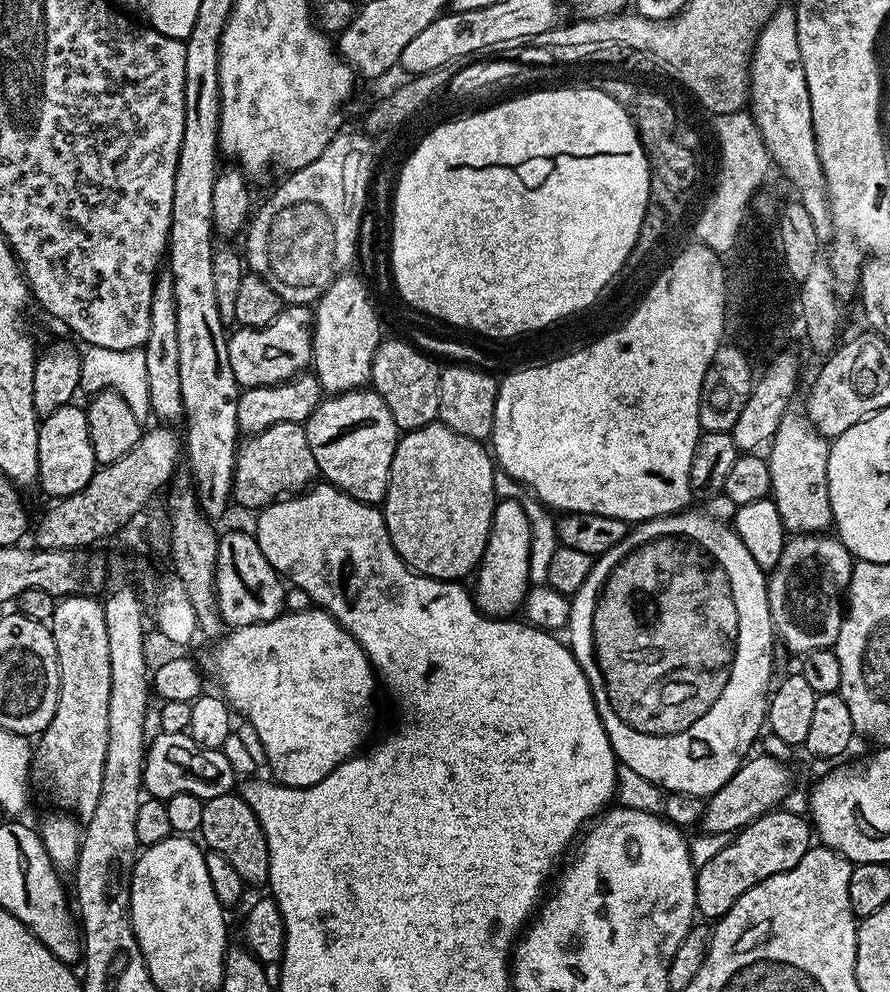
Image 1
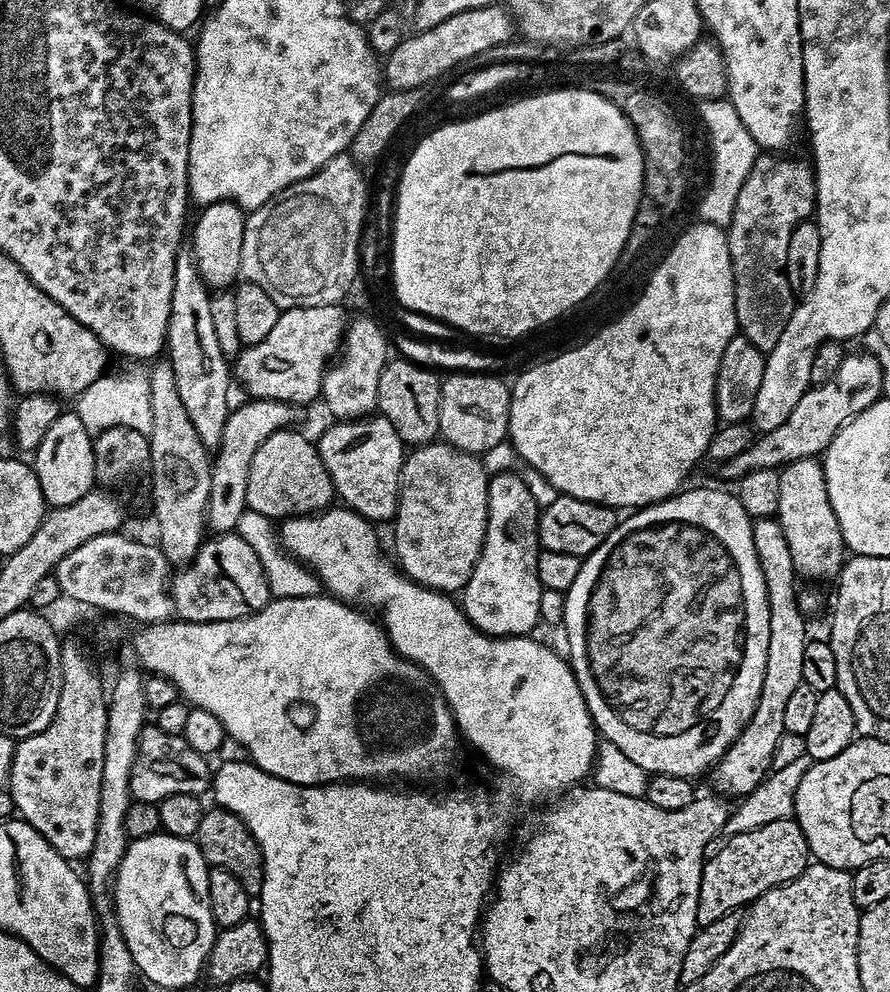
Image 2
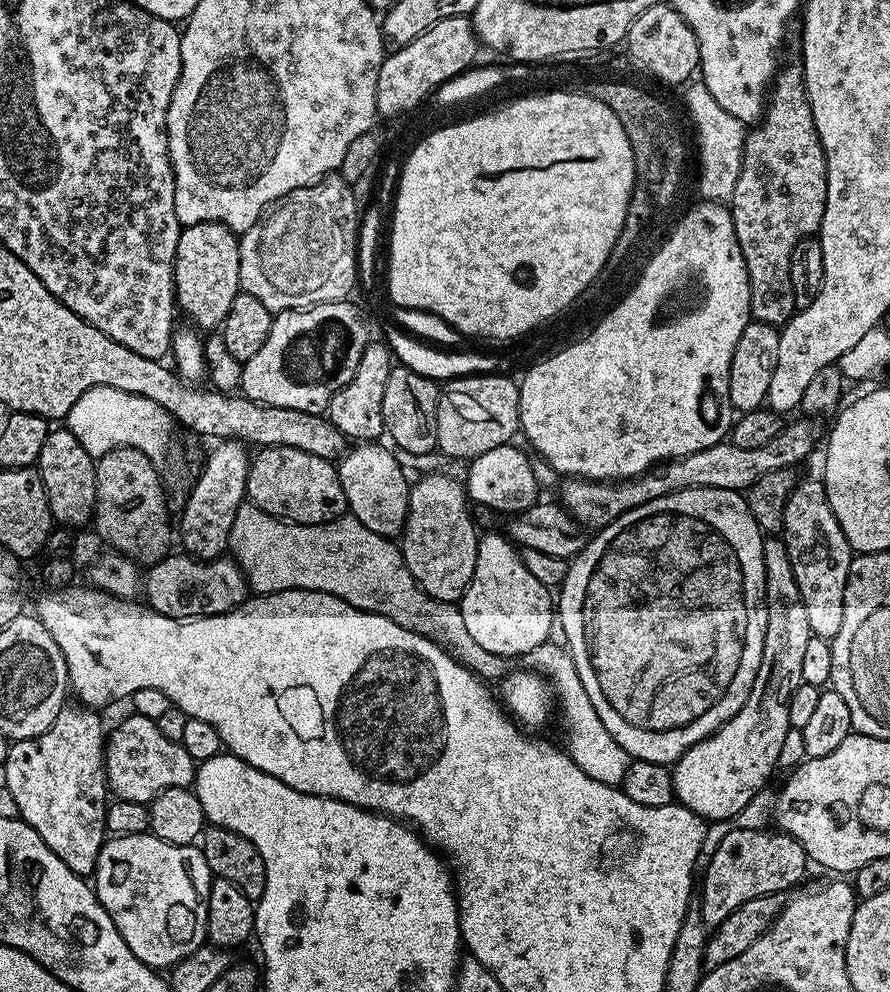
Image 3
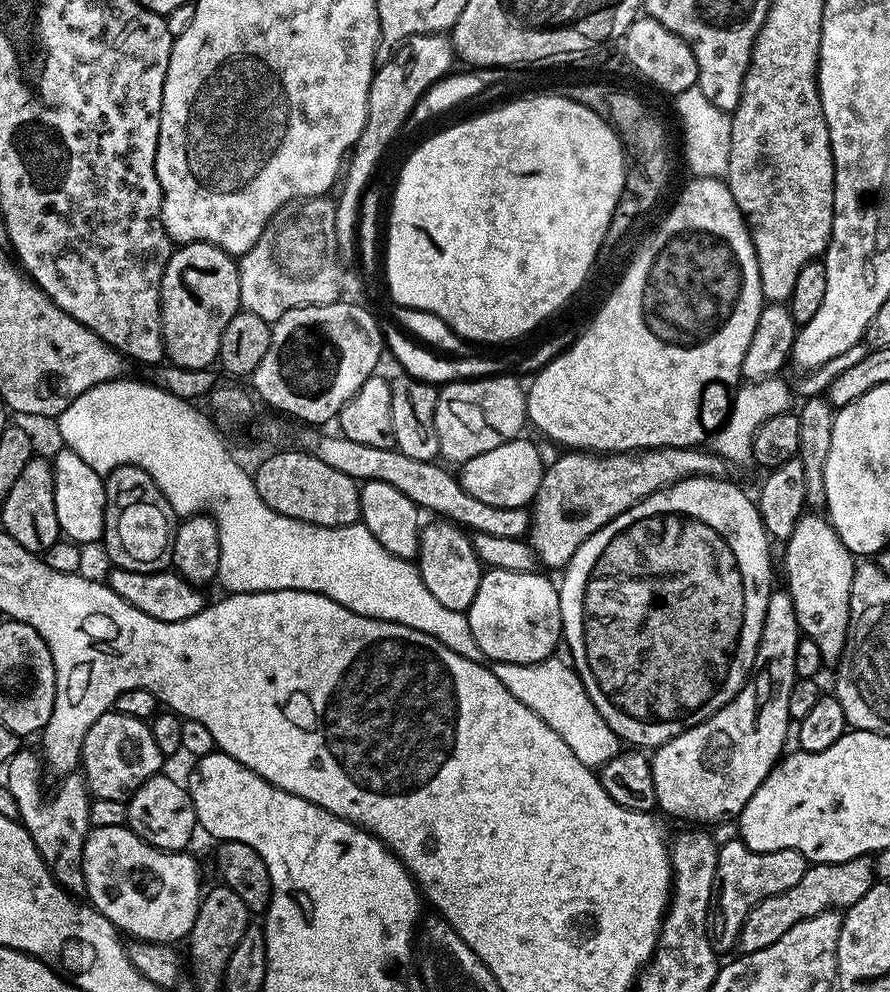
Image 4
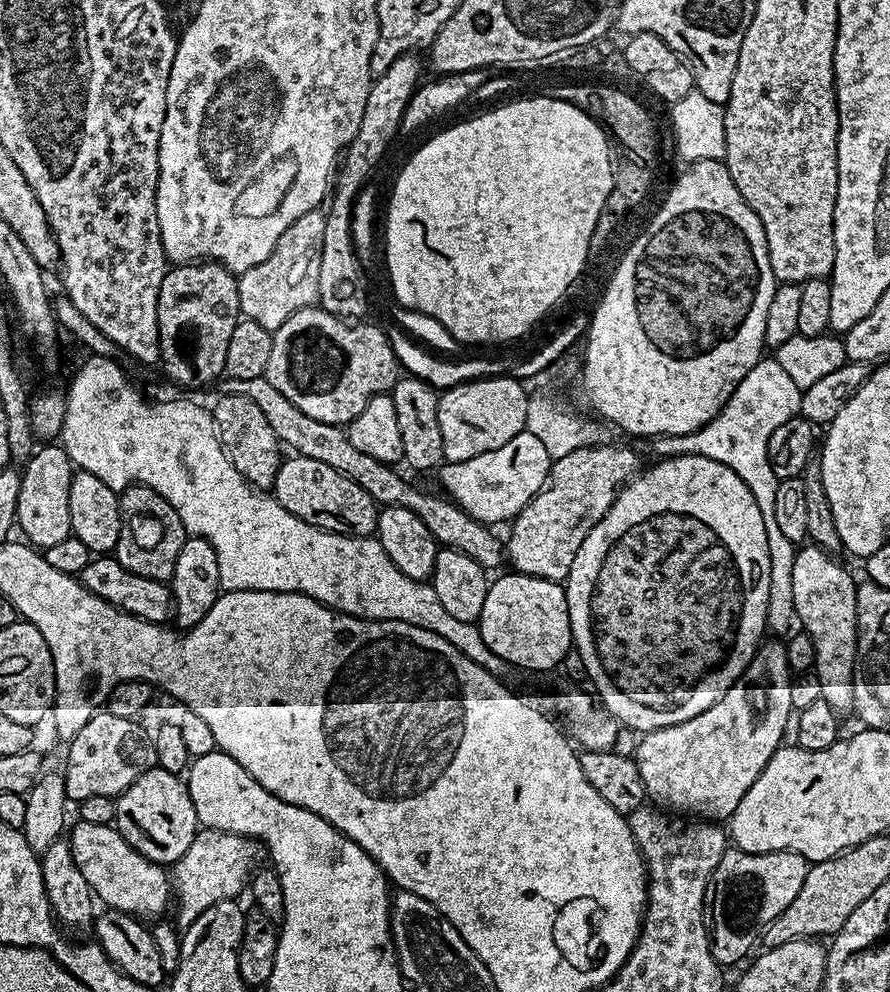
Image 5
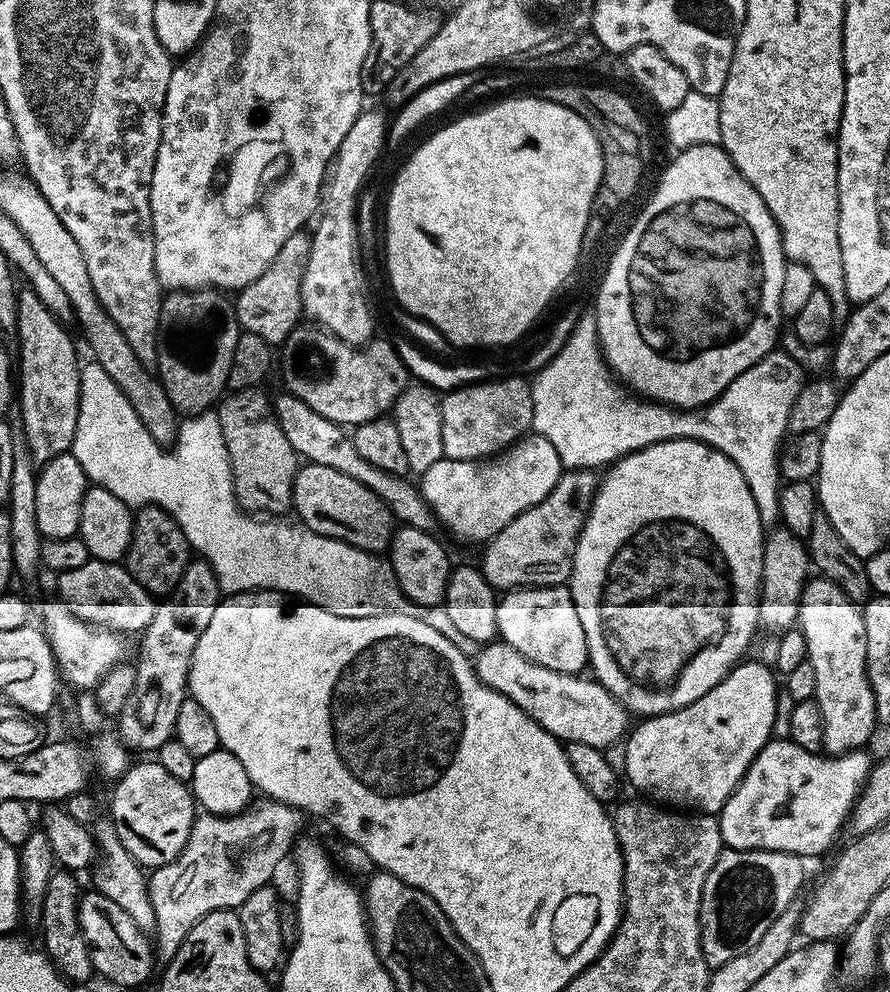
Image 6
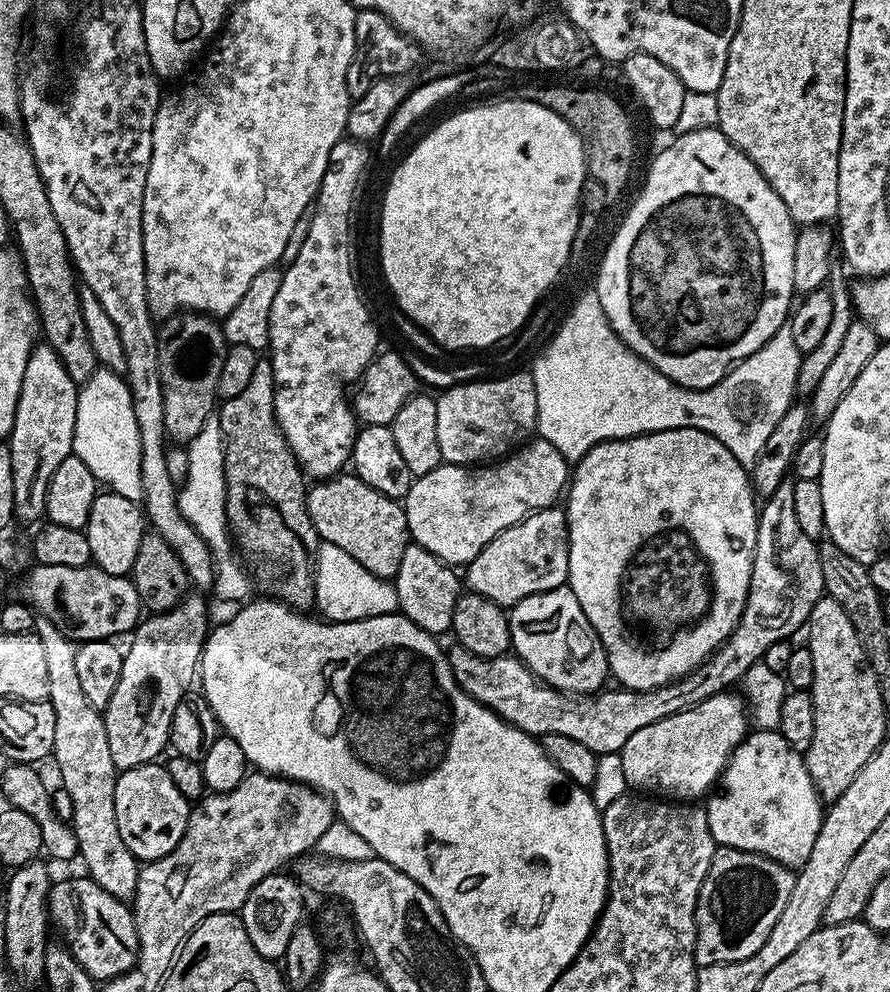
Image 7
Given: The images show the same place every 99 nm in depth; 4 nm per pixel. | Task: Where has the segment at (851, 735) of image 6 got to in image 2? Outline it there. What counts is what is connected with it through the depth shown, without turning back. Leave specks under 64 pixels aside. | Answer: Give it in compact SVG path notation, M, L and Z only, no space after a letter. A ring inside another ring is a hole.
M819 459L790 462L779 469L780 489L778 490L778 510L775 519L786 534L786 546L790 546L790 558L805 581L835 581L844 567L846 549L834 506L830 506L830 494L826 490L824 465Z

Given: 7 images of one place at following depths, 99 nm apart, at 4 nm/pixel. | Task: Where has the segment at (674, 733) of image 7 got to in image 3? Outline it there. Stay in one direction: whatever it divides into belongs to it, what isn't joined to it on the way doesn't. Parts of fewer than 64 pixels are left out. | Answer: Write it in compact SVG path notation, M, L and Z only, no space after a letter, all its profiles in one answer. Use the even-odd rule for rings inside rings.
M780 538L764 541L764 601L768 604L768 617L762 662L750 698L713 736L690 746L671 765L675 799L705 822L738 815L759 794L772 771L777 771L778 754L789 730L790 698L802 682L802 657L813 634L790 566L790 554Z

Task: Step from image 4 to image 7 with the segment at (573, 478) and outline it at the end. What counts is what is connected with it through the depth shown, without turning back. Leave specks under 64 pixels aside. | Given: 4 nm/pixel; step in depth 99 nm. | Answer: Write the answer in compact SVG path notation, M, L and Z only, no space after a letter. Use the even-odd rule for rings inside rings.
M553 506L541 508L538 512L529 512L524 520L502 530L492 541L486 543L478 555L466 565L467 591L482 594L482 598L490 598L498 607L510 610L515 604L521 604L531 596L542 596L555 588L565 587L568 583L568 513L563 507Z

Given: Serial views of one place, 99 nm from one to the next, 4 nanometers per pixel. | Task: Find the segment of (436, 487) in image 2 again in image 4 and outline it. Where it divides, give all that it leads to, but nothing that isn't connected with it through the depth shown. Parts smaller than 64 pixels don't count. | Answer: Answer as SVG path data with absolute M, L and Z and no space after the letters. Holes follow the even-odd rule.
M443 518L433 519L433 524L425 523L420 529L420 555L418 567L426 590L450 610L467 613L474 602L474 594L480 589L482 565L476 557L472 537L459 524Z

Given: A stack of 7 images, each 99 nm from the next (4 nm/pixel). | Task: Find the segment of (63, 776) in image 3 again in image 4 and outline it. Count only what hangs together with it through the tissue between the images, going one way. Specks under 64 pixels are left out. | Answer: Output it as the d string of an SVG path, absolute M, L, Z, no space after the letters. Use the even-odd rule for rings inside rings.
M21 750L12 756L6 765L8 780L6 787L14 794L14 802L18 802L19 821L30 834L38 854L42 854L42 862L57 880L73 897L80 898L86 893L86 878L84 877L84 847L88 833L93 826L90 820L93 797L88 791L88 781L83 775L65 776L59 781L56 793L47 800L44 797L44 784L40 781L42 760L27 750Z

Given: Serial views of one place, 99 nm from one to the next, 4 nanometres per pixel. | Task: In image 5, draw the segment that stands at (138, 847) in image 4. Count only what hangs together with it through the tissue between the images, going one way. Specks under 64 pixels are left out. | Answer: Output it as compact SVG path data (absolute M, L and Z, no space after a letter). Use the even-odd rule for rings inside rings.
M84 824L76 828L67 837L69 846L74 850L74 862L78 862L78 870L82 870L82 878L86 878L86 882L90 882L93 893L101 905L107 906L109 909L126 912L130 916L137 918L145 918L144 916L158 916L160 918L164 911L169 911L170 901L174 896L174 888L170 883L168 876L163 867L152 863L142 854L138 854L138 850L134 850L134 846L130 846L130 842L126 842L126 838L122 838L122 834L112 824L106 825L90 825Z

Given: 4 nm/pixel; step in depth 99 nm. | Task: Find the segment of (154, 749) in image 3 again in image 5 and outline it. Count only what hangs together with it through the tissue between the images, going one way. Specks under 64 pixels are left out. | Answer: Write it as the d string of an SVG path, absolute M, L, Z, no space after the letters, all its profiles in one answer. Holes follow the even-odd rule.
M106 710L97 711L96 715L74 734L72 740L67 741L68 757L64 760L62 775L64 777L64 789L69 801L79 802L94 795L106 795L111 798L121 796L142 774L146 774L151 768L157 767L152 736L144 733L144 728L140 722L130 718L117 718L115 714L110 714Z

